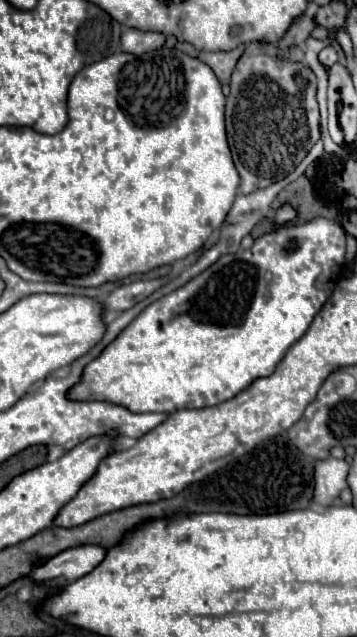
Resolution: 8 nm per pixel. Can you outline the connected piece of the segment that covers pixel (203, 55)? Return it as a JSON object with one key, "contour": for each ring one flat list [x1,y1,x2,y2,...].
{"contour":[[238,45,238,47,232,49,232,51,218,51,218,53,200,51,198,57,212,67,212,71,218,75,218,79,220,79,222,83,226,83,226,81,230,79,230,75,232,75,232,69,234,69,236,61,240,59,242,51,244,51,244,45]]}

